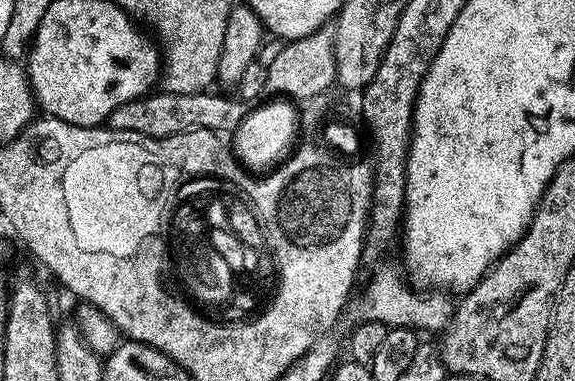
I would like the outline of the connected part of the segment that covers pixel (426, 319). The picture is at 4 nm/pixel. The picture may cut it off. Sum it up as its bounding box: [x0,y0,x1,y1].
[345,264,453,332]

